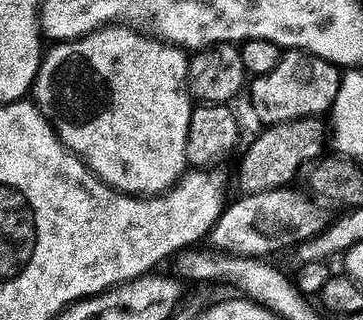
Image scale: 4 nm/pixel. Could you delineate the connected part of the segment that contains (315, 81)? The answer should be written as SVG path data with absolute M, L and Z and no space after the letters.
M286 51L275 72L252 81L253 110L264 127L326 115L341 91L342 71L304 51Z

